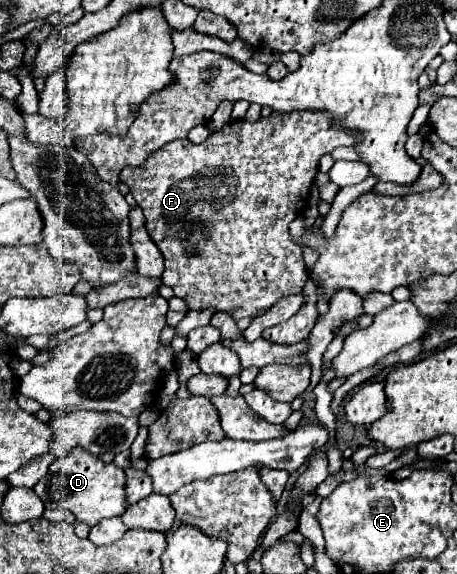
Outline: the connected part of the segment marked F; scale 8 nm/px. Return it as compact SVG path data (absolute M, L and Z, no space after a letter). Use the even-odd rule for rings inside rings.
M296 111L296 113L270 113L266 119L258 119L254 123L250 121L230 121L222 131L212 133L204 143L194 145L188 139L176 139L168 145L164 145L160 151L152 153L142 167L126 167L120 173L120 181L130 187L130 193L134 195L136 203L142 207L144 217L146 217L146 229L152 241L158 245L160 253L164 255L164 273L162 273L162 283L174 289L174 295L186 301L188 309L206 309L206 307L216 307L220 311L230 313L236 321L244 317L258 317L260 313L266 313L276 301L296 295L304 289L308 281L308 269L304 257L302 257L302 247L298 247L288 233L290 221L294 221L298 215L304 213L304 207L308 203L308 193L314 183L314 177L318 173L318 159L324 153L332 153L336 147L352 147L360 143L360 133L348 133L346 129L336 129L332 127L332 115L328 111Z

